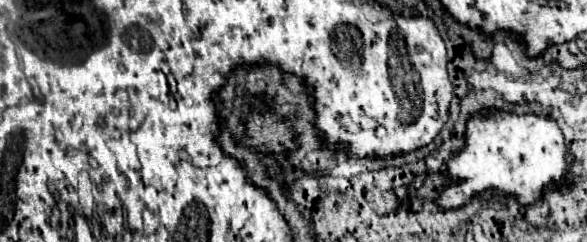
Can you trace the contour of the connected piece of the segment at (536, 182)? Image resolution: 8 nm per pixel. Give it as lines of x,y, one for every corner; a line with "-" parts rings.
514,112
476,114
468,122
466,148
448,162
448,174
456,174
464,182
442,190
440,208
458,208
486,188
516,194
520,204
532,204
542,196
542,190
560,186
560,178
568,170
568,160
570,154
566,152
562,132
552,118
534,114
518,116

